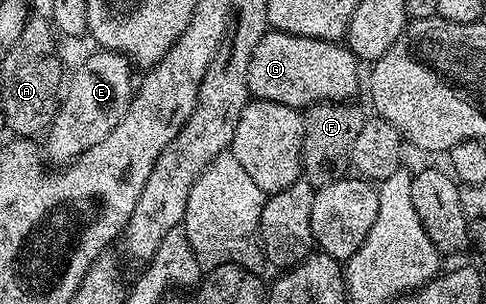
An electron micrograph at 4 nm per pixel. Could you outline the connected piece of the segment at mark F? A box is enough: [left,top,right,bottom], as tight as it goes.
[301,102,367,189]

